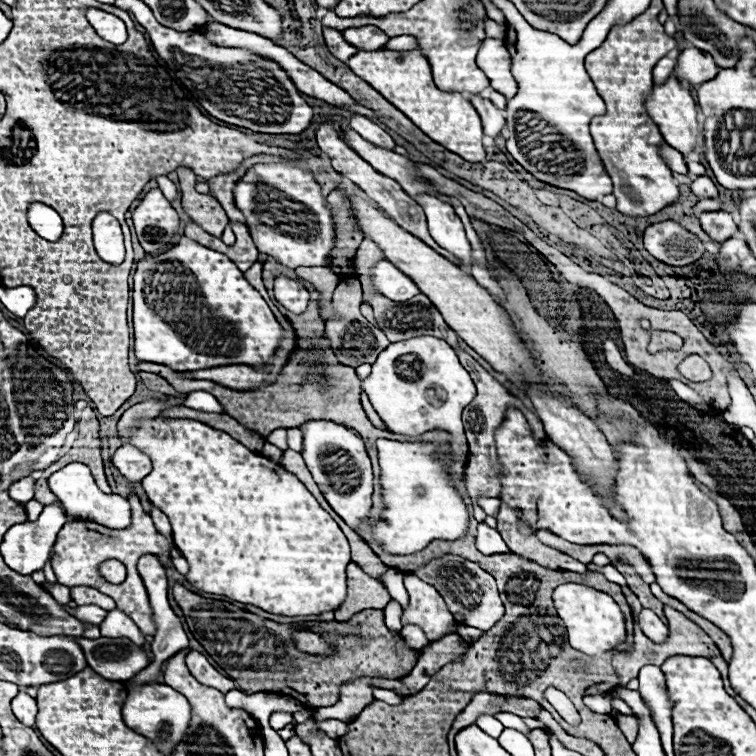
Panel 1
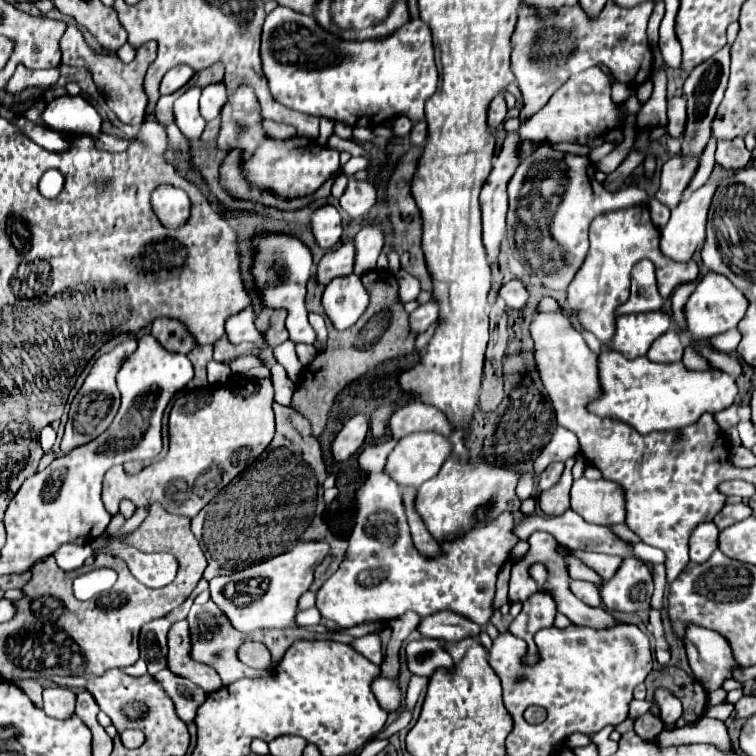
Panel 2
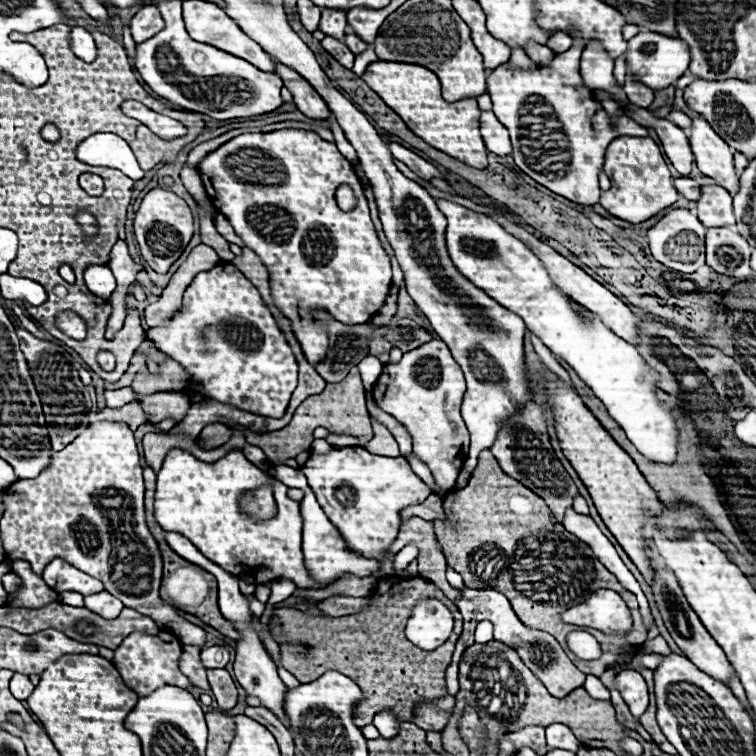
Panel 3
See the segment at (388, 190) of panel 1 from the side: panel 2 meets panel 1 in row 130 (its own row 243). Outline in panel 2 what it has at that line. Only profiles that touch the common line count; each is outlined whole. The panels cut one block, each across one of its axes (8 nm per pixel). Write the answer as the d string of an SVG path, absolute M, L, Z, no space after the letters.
M330 204L322 206L314 216L312 216L312 232L314 238L318 242L318 246L322 250L330 250L332 246L336 246L340 242L340 236L344 232L344 224L342 218L338 214L338 210Z

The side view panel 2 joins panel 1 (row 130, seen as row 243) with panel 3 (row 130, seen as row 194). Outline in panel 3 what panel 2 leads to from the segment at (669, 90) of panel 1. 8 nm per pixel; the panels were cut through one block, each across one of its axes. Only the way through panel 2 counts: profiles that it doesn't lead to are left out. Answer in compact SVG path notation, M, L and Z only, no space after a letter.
M692 118L688 138L694 152L694 162L700 172L708 178L714 178L718 186L724 186L734 194L738 190L738 176L734 172L730 146L722 142L722 138L710 128L704 118Z

